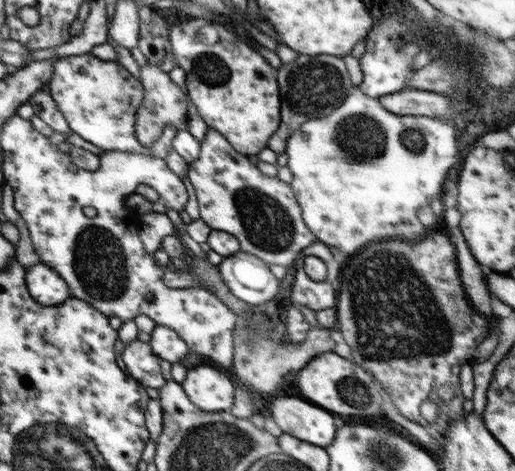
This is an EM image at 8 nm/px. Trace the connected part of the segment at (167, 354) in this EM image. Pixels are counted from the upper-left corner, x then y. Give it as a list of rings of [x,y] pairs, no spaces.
[[[156,324],[150,336],[151,350],[166,362],[178,363],[189,353],[189,348],[180,335],[167,326]]]

